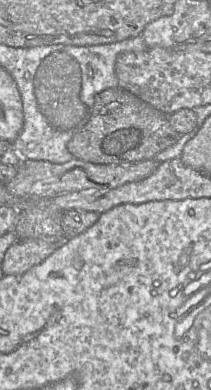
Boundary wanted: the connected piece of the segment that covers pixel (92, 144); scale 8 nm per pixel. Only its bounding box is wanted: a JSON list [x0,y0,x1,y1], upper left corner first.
[68,88,181,164]

